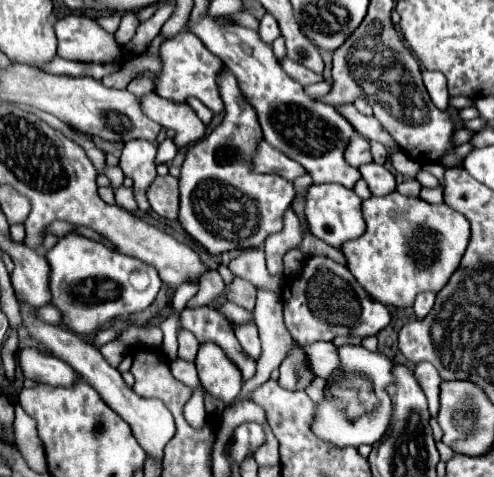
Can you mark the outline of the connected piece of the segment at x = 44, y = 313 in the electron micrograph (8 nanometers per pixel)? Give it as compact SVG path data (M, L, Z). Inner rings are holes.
M52 304L40 308L38 314L40 314L40 318L42 318L44 322L50 322L50 324L60 324L60 322L62 322L62 314L60 314L60 310L56 310Z

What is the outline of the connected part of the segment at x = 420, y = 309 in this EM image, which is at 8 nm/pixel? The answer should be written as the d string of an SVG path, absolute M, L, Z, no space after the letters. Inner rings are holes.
M424 292L424 294L416 296L416 302L414 302L414 314L416 314L416 318L424 318L432 310L434 298L436 298L434 292Z

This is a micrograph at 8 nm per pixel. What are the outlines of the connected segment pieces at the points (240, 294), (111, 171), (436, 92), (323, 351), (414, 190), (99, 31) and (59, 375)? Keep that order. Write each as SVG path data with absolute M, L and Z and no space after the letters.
M236 278L230 286L226 286L226 292L228 292L230 302L234 302L234 304L250 310L250 312L254 310L254 304L256 304L256 288L248 280Z
M106 166L106 168L104 168L104 174L110 178L110 182L112 182L112 188L118 188L118 186L122 186L124 174L122 174L122 170L120 170L118 166Z
M424 72L424 84L428 88L428 94L432 98L432 102L438 108L448 108L450 102L450 94L448 94L448 86L446 86L446 76L442 76L440 72Z
M316 342L300 348L304 348L304 356L308 356L308 368L312 368L314 376L330 380L332 372L338 368L336 346L332 342Z
M416 179L397 184L396 191L410 197L419 197L421 185Z
M70 14L58 20L54 30L58 36L58 56L66 60L120 64L124 56L124 46L94 18Z
M24 348L18 352L18 358L24 376L30 380L52 384L52 386L64 386L64 388L74 386L78 380L78 374L72 372L72 368L64 364L64 360L40 352L38 348Z

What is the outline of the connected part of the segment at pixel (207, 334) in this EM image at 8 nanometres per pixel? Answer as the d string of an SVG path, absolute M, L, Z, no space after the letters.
M210 306L186 308L182 312L180 324L182 324L182 328L194 332L194 336L200 342L204 342L204 340L216 342L226 352L226 356L240 368L244 380L250 380L256 374L256 360L252 360L252 356L248 356L240 348L240 342L234 336L232 324L224 314L212 310Z

